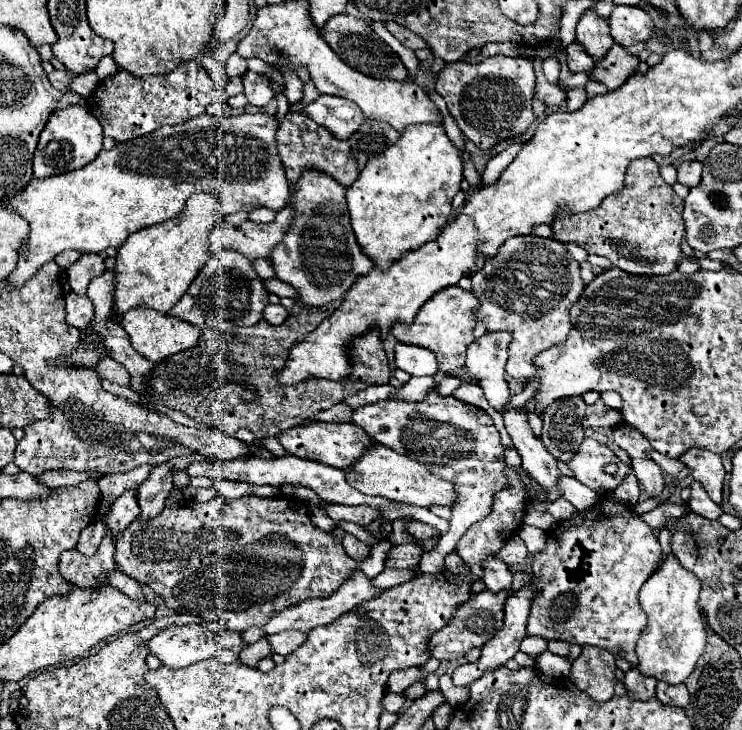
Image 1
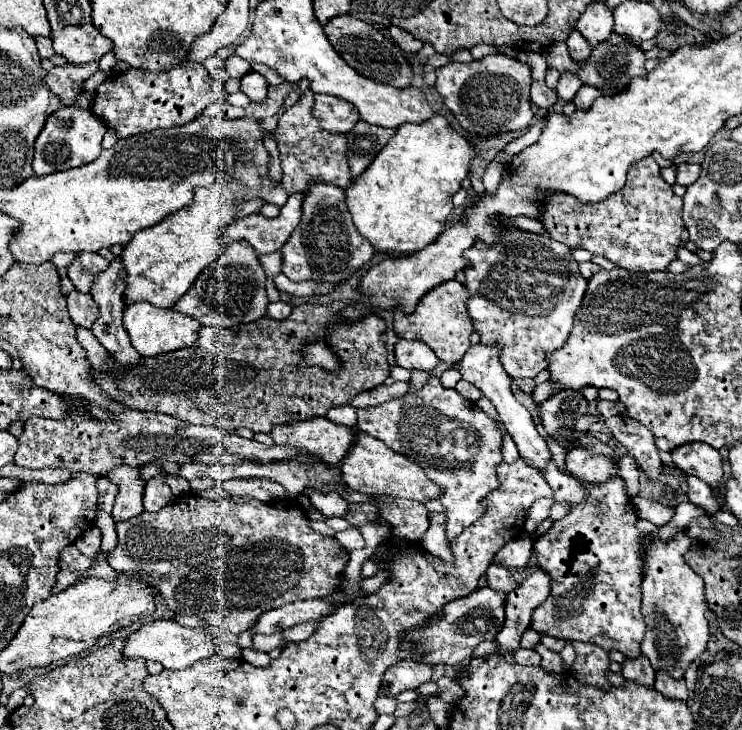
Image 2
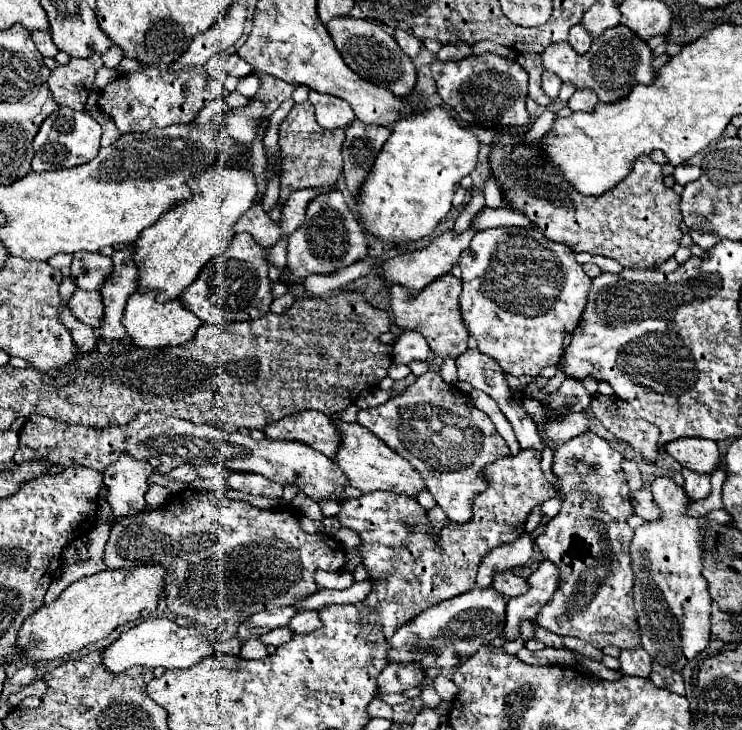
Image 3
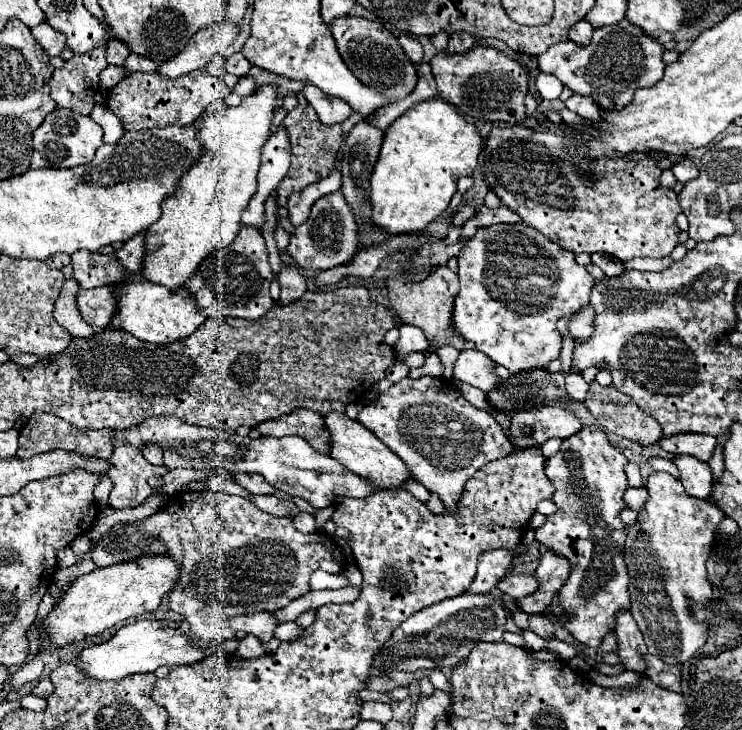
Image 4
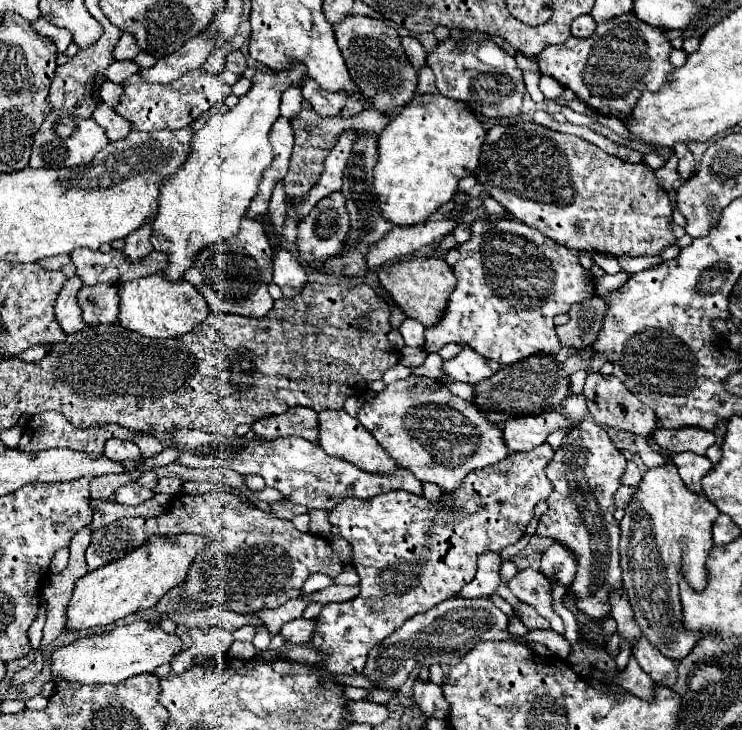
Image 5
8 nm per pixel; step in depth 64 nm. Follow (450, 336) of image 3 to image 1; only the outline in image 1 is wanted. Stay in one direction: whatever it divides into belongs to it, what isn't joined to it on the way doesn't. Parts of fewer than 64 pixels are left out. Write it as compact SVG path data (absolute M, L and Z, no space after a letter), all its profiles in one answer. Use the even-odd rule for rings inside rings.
M460 286L444 288L440 296L432 296L432 300L424 304L424 308L420 308L412 326L404 328L404 324L396 324L392 334L402 344L414 344L414 346L422 346L434 352L438 358L438 370L444 372L446 376L454 376L466 364L466 348L474 340L472 332L476 326L478 306L480 304L472 292L466 292Z

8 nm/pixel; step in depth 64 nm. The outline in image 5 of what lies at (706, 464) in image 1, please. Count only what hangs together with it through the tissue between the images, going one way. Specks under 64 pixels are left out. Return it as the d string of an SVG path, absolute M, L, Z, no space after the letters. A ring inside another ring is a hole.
M680 428L676 432L656 430L654 440L660 448L668 450L670 454L694 452L694 454L704 456L706 450L716 442L716 436L712 432L704 432L698 428Z

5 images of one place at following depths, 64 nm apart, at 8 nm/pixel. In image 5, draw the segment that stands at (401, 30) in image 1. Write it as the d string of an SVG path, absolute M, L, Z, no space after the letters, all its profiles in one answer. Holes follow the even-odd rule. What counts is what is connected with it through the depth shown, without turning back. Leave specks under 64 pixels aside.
M402 36L402 48L410 60L410 64L418 70L426 64L426 50L414 36Z

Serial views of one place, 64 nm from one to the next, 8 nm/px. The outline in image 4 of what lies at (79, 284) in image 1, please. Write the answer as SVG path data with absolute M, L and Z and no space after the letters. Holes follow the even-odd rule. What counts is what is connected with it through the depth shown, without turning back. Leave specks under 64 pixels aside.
M80 250L72 254L72 278L80 288L98 288L108 284L118 284L124 280L126 272L114 254L104 256L98 252Z

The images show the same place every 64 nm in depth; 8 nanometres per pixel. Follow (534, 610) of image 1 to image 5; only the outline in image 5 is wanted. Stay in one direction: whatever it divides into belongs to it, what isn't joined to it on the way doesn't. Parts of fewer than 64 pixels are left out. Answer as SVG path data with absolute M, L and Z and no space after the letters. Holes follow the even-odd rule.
M582 420L576 428L572 428L572 432L568 432L568 436L564 436L560 450L554 454L552 462L546 468L546 476L552 480L554 492L548 496L550 508L540 518L536 534L544 536L544 538L552 538L558 544L566 546L578 562L576 576L568 588L576 596L576 608L590 618L586 626L578 628L584 642L598 640L598 636L600 636L598 622L602 622L604 618L610 616L610 594L614 590L622 590L622 568L620 568L620 554L618 554L620 522L614 518L614 510L616 510L614 494L622 486L620 476L624 474L624 470L626 470L624 454L620 450L616 450L612 440L608 438L608 432L592 420Z

